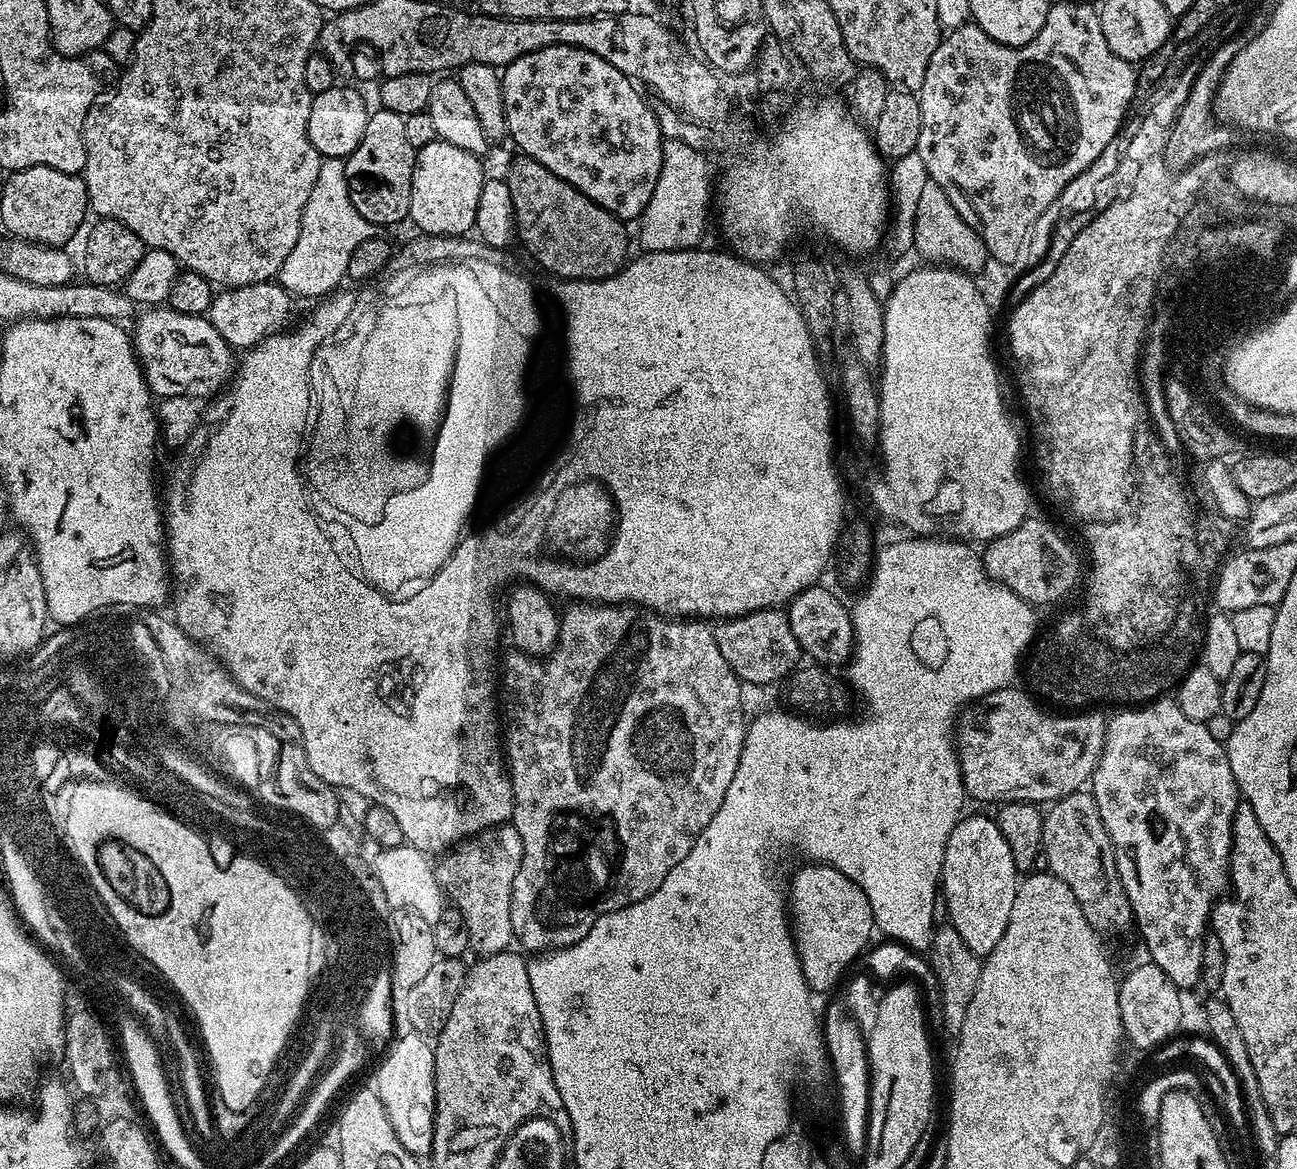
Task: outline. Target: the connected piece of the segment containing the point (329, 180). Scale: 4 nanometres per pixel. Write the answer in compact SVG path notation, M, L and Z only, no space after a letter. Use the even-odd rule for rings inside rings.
M339 156L321 159L314 190L310 190L310 198L306 198L306 210L302 210L298 242L294 242L294 250L286 254L286 262L282 262L278 283L296 298L324 298L335 293L341 287L339 284L345 283L354 250L377 232L377 225L366 222L366 218L354 210L344 160Z

